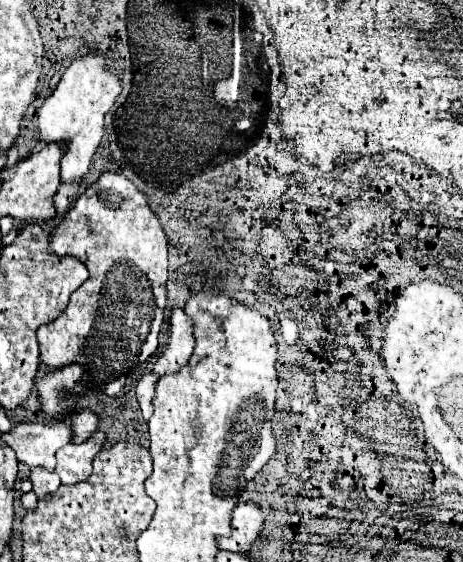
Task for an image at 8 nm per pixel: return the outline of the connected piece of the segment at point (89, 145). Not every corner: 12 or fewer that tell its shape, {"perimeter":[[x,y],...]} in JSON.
{"perimeter":[[101,52],[65,70],[39,108],[43,142],[69,140],[61,182],[79,182],[121,80]]}

